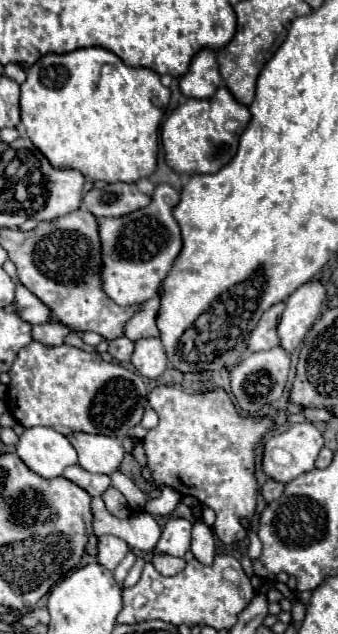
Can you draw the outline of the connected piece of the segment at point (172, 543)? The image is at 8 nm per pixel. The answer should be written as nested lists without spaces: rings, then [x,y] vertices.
[[[181,517],[169,519],[163,527],[163,533],[155,551],[167,553],[173,557],[183,557],[191,545],[191,525],[193,525],[191,521]]]

